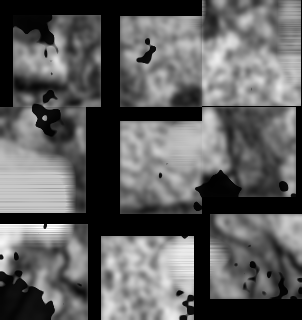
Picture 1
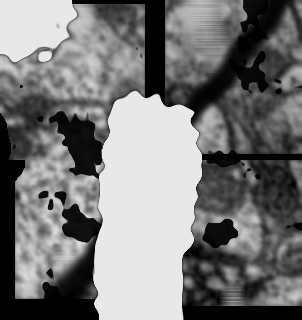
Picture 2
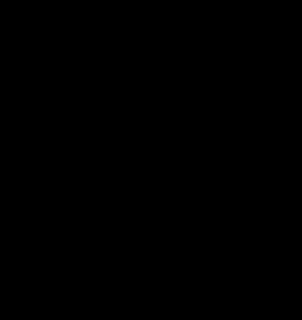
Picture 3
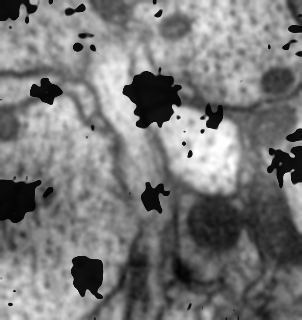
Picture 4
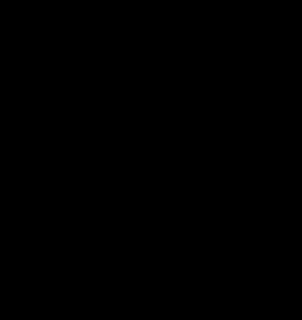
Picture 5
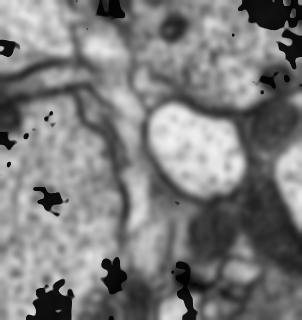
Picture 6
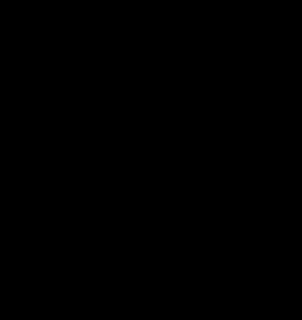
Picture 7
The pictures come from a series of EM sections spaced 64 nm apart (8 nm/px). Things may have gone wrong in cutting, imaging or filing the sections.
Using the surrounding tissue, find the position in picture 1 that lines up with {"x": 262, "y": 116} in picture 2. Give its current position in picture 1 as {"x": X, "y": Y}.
{"x": 261, "y": 119}

